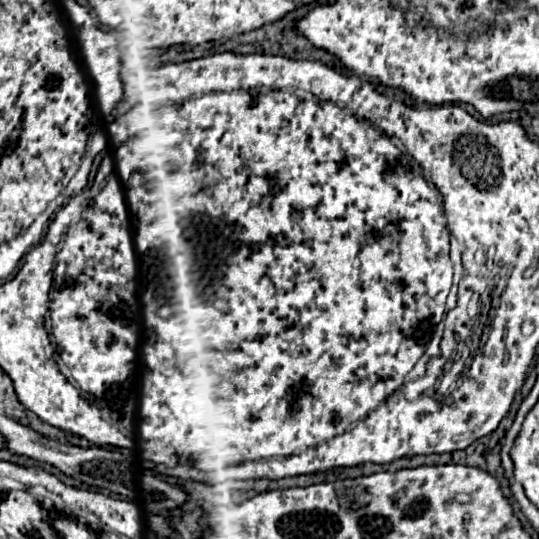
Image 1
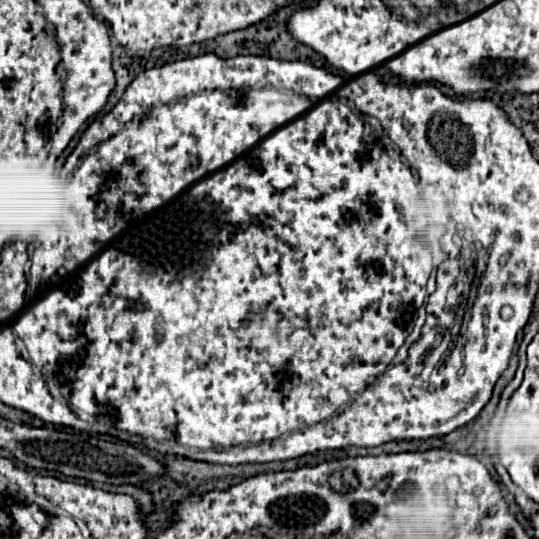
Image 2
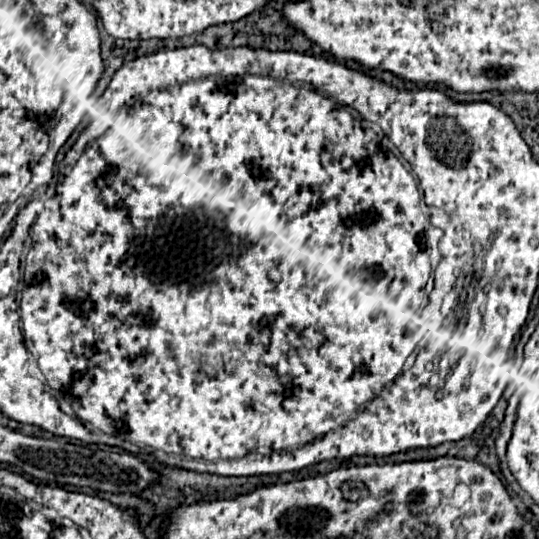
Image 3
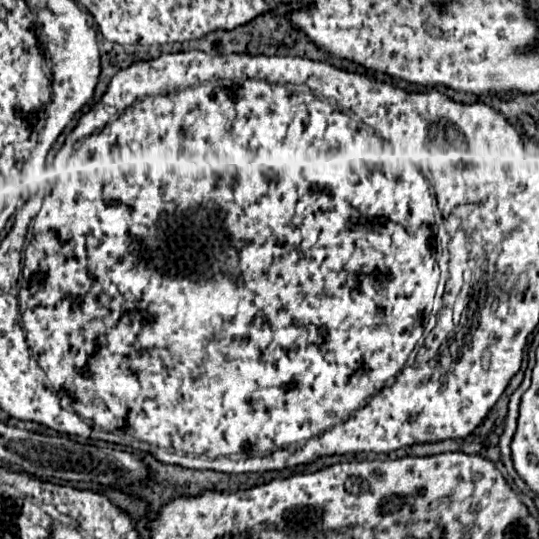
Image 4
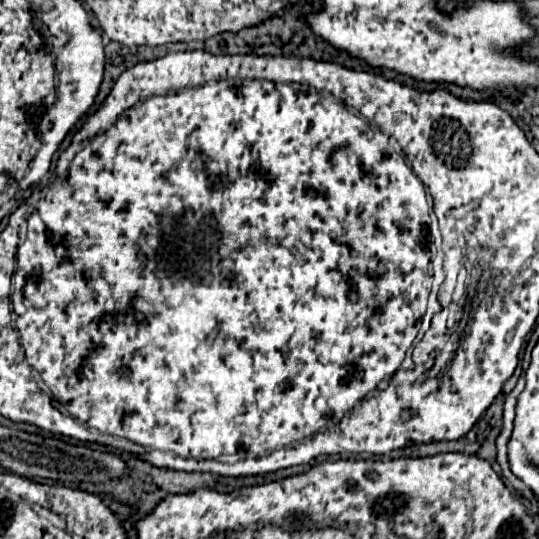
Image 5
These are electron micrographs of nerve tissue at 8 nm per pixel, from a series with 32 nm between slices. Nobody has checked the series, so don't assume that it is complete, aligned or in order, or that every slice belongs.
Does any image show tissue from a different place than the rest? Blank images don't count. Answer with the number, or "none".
none

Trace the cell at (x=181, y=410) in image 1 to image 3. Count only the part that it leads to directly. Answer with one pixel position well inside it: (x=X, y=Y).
(x=230, y=276)

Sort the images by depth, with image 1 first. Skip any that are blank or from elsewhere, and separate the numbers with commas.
1, 2, 3, 4, 5

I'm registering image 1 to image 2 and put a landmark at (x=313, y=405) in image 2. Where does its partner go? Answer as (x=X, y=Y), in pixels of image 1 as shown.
(x=326, y=423)

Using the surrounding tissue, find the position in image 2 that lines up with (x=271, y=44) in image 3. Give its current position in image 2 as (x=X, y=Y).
(x=281, y=56)

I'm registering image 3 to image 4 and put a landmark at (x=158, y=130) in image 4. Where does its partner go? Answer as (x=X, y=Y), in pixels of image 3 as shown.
(x=159, y=126)

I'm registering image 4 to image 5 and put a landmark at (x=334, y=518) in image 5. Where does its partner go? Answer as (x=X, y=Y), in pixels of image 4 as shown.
(x=340, y=517)

